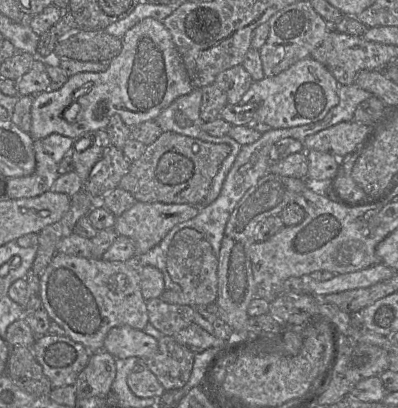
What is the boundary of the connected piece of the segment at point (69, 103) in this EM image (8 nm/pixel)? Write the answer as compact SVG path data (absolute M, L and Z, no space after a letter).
M144 18L122 37L122 49L103 72L83 72L68 78L58 90L34 96L30 136L34 140L51 134L77 139L87 132L105 130L110 118L119 115L132 127L156 117L177 98L194 89L172 36L163 22Z

